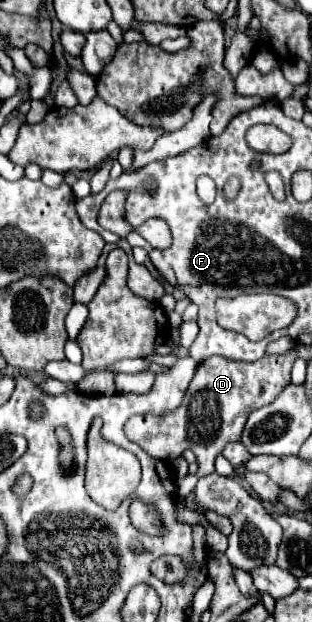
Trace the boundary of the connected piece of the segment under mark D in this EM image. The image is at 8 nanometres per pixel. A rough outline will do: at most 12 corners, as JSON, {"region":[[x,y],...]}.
{"region":[[294,349],[254,363],[198,363],[180,411],[134,417],[126,435],[198,472],[176,479],[187,497],[240,441],[248,415],[290,383]]}

